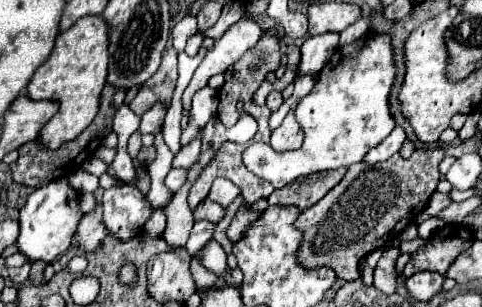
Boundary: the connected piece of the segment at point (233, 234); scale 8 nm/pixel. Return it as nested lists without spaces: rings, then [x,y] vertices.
[[[241,207],[241,209],[237,211],[233,223],[231,223],[229,229],[227,229],[227,237],[229,237],[229,241],[231,241],[231,243],[239,241],[239,239],[243,237],[243,233],[247,231],[249,223],[253,223],[257,217],[259,217],[259,213],[251,213],[251,211],[247,211],[245,207]]]

